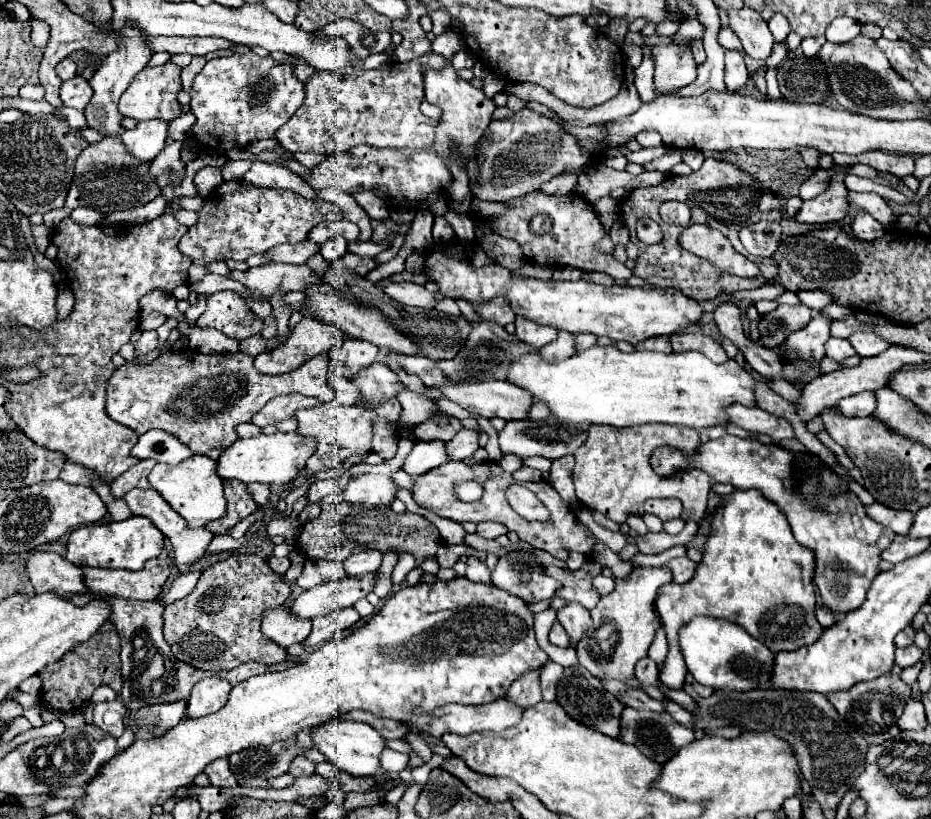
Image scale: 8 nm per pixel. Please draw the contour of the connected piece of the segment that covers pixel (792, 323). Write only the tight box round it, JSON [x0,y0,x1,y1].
[759,304,811,348]

